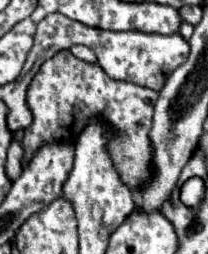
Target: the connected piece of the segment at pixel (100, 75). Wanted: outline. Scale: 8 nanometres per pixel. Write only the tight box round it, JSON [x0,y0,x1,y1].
[22,50,158,192]

